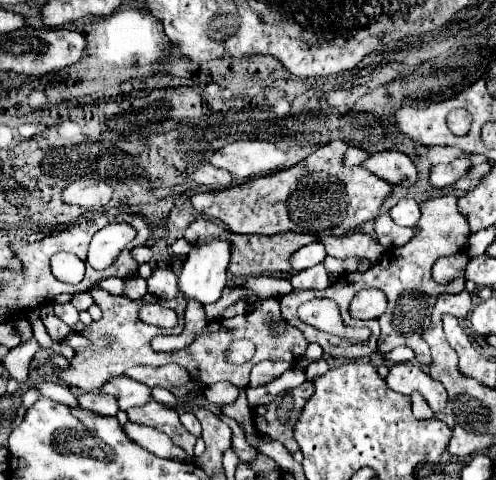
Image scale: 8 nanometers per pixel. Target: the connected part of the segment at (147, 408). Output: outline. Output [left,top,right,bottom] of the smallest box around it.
[127,400,197,456]

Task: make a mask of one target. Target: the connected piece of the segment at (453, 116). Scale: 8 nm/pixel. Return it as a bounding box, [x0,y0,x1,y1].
[447,109,471,136]

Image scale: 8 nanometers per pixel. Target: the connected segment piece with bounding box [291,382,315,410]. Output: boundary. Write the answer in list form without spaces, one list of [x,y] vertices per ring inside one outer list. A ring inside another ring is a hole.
[[[303,382],[301,386],[293,388],[291,390],[291,396],[295,396],[295,404],[297,404],[297,410],[303,408],[303,404],[309,400],[309,396],[315,392],[315,386],[313,382]]]

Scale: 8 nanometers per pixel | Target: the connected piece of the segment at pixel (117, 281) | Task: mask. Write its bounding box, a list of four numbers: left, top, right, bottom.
[99,278,125,296]

